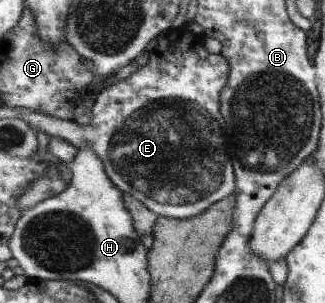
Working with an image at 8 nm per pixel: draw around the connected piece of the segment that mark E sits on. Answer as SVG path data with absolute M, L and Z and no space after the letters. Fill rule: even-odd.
M187 25L171 28L147 54L147 65L97 95L91 107L91 123L86 127L29 108L17 110L19 119L27 121L36 133L41 131L48 137L63 139L77 149L91 149L100 156L109 179L158 216L173 219L195 217L213 203L233 194L236 179L227 151L228 123L220 111L220 94L230 77L230 63L223 55L211 55L203 45L206 37L193 37L194 32L196 29Z

